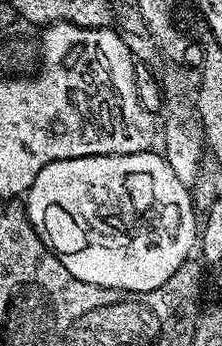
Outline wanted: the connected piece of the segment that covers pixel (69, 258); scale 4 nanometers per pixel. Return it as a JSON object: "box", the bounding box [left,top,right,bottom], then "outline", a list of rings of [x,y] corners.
{"box":[25,151,198,292],"outline":[[[157,151],[137,152],[136,154],[120,154],[119,156],[81,156],[80,158],[68,158],[67,160],[53,160],[40,174],[36,174],[36,182],[32,182],[29,192],[25,193],[26,217],[30,225],[38,231],[46,247],[60,258],[64,270],[72,274],[72,278],[80,278],[80,282],[92,282],[96,286],[105,288],[119,288],[125,292],[147,292],[156,290],[156,286],[164,286],[184,261],[191,259],[196,248],[198,236],[198,221],[194,218],[194,200],[190,197],[191,189],[180,178],[176,178],[176,170],[168,166],[165,155]]]}

